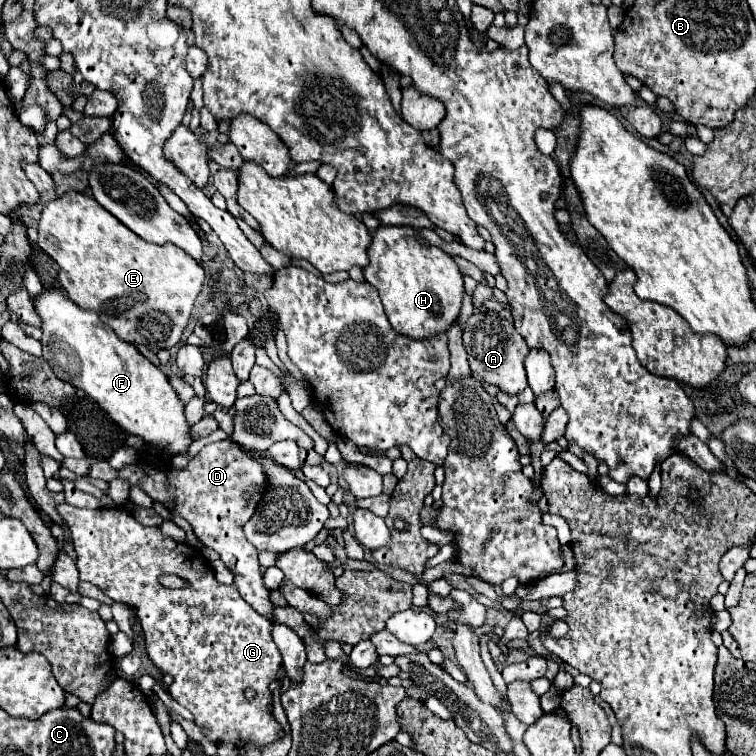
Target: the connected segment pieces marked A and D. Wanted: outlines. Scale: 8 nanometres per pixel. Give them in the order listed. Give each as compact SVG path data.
M483 311L477 315L471 315L465 323L463 343L469 353L469 365L471 371L481 377L485 383L497 385L501 391L509 395L517 395L527 387L527 377L523 369L525 353L529 351L525 339L515 331L513 323L505 317L501 317L495 311Z
M223 439L217 443L209 443L201 449L201 453L189 461L189 465L181 471L173 471L173 469L155 469L147 463L137 463L137 465L129 465L125 469L119 471L119 477L125 477L131 485L139 485L153 501L163 503L173 515L179 515L183 519L187 519L195 531L195 535L199 537L199 541L211 549L215 549L221 555L221 561L229 567L229 571L235 575L233 585L237 585L241 597L265 619L269 619L271 623L275 623L273 619L273 603L269 601L269 591L263 585L263 571L261 565L257 561L257 549L245 539L243 535L243 525L245 521L249 521L249 517L253 515L257 501L261 501L261 493L267 487L267 477L261 469L261 465L257 461L253 461L237 443L233 443L231 439Z

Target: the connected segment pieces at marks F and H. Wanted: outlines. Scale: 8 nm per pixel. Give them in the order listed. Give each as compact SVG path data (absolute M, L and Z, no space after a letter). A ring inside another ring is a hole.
M45 289L35 299L35 309L43 321L43 357L59 379L83 389L125 433L143 439L157 451L169 451L171 455L185 455L189 451L193 439L191 425L185 419L185 405L159 367L145 359L131 343L121 341L95 313L69 301L61 289Z
M379 225L371 235L367 249L369 265L363 269L365 281L371 283L383 301L385 315L401 335L425 339L447 331L457 319L463 301L463 277L447 253L427 243L415 227Z

